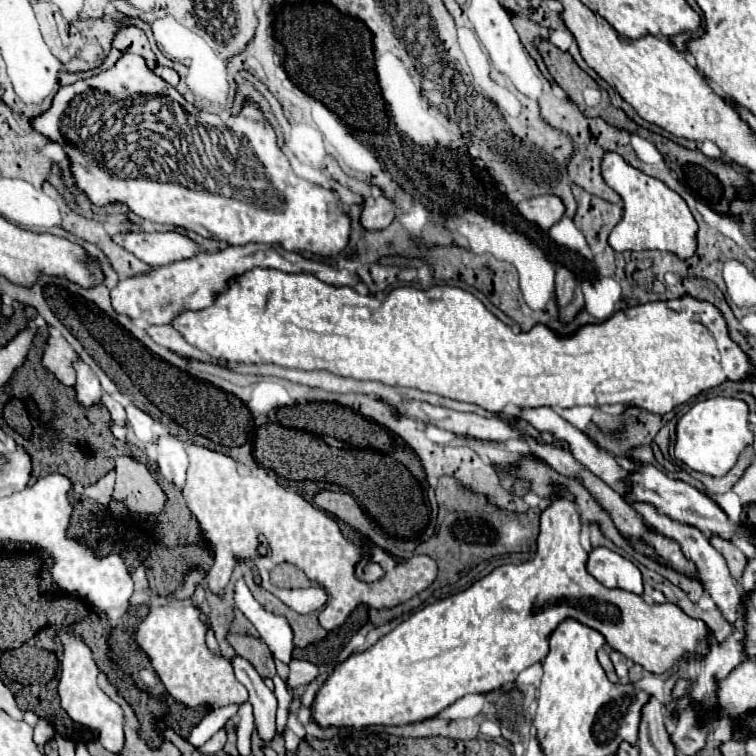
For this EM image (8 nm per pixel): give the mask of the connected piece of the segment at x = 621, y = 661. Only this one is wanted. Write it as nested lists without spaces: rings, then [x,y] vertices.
[[[610,650],[610,658],[612,658],[612,662],[614,662],[614,668],[616,668],[616,674],[618,674],[618,678],[624,678],[624,676],[628,676],[628,660],[620,654],[620,652],[616,652],[616,650]]]

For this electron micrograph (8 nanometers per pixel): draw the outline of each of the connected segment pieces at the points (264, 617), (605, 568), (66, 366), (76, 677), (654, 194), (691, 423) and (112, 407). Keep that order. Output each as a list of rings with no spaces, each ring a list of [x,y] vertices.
[[[238,578],[234,582],[234,602],[236,608],[244,612],[244,616],[256,626],[260,638],[268,644],[272,656],[276,660],[282,660],[284,664],[290,664],[292,656],[292,630],[286,622],[286,618],[276,616],[272,612],[266,612],[250,594],[248,586],[244,584],[244,578]]]
[[[594,548],[586,562],[588,572],[608,588],[622,588],[634,594],[642,594],[640,570],[620,554],[608,548]]]
[[[48,326],[48,340],[52,340],[52,342],[46,346],[42,356],[42,364],[53,374],[56,374],[56,378],[62,384],[74,386],[76,374],[74,374],[74,368],[72,368],[72,360],[76,358],[76,352],[64,340],[64,336],[52,326]]]
[[[70,628],[60,630],[56,638],[64,646],[64,658],[60,662],[62,676],[60,676],[60,684],[58,684],[58,696],[60,696],[62,708],[68,712],[68,716],[74,722],[84,724],[88,728],[98,728],[100,730],[98,732],[98,740],[100,740],[100,744],[106,750],[120,752],[122,746],[124,746],[124,730],[122,730],[124,716],[122,716],[122,708],[98,688],[98,684],[96,684],[98,666],[92,660],[90,648],[84,644],[84,640],[76,638]]]
[[[616,152],[604,154],[600,168],[604,182],[610,188],[614,188],[624,202],[622,218],[608,236],[608,244],[616,252],[664,250],[664,252],[674,252],[680,258],[690,258],[694,254],[698,224],[688,204],[678,192],[670,190],[662,180],[652,178],[642,170],[636,170],[632,164],[624,162],[624,158],[620,158],[620,154]]]
[[[710,398],[694,404],[676,424],[676,440],[670,442],[670,456],[708,476],[724,476],[738,460],[738,452],[754,440],[748,424],[748,406],[734,398]]]
[[[104,394],[102,396],[102,402],[108,408],[108,412],[110,412],[110,416],[112,416],[114,422],[118,422],[118,424],[124,424],[126,422],[126,412],[124,412],[124,408],[122,408],[120,402],[116,402],[110,394]]]

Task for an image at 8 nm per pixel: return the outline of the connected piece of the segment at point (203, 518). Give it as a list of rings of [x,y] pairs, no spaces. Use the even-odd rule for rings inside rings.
[[[188,444],[188,458],[190,466],[182,494],[186,506],[198,518],[204,536],[214,552],[214,564],[208,570],[210,590],[214,592],[222,592],[224,586],[228,584],[228,578],[232,574],[232,560],[236,556],[244,560],[250,558],[256,564],[258,574],[262,578],[262,586],[266,590],[274,590],[274,586],[270,586],[268,580],[270,570],[276,564],[290,562],[300,570],[304,570],[310,580],[318,582],[326,590],[328,602],[320,610],[318,622],[322,628],[334,630],[350,616],[350,612],[360,602],[368,604],[370,608],[390,608],[402,604],[404,600],[410,600],[412,596],[428,588],[436,578],[434,560],[428,556],[412,556],[408,558],[410,562],[396,558],[394,562],[382,562],[392,560],[392,554],[380,550],[378,546],[370,546],[368,542],[366,544],[348,542],[338,522],[328,512],[314,508],[300,494],[284,490],[274,476],[268,476],[264,472],[258,476],[240,476],[230,456],[218,454],[214,450],[196,444]],[[260,536],[268,544],[268,552],[264,556],[258,554]],[[364,552],[372,552],[372,558],[384,568],[386,574],[382,580],[364,584],[356,578],[354,568],[358,560],[364,556]]]

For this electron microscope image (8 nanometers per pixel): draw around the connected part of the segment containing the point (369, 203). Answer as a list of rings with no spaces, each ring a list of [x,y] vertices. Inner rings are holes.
[[[372,186],[372,196],[366,198],[364,202],[364,212],[362,212],[362,226],[366,230],[382,230],[386,228],[396,216],[396,202],[388,196],[378,186]]]

